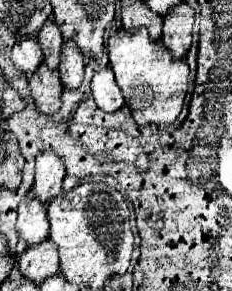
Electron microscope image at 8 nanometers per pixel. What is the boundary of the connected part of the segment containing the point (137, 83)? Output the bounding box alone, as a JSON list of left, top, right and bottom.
[107,30,189,126]

